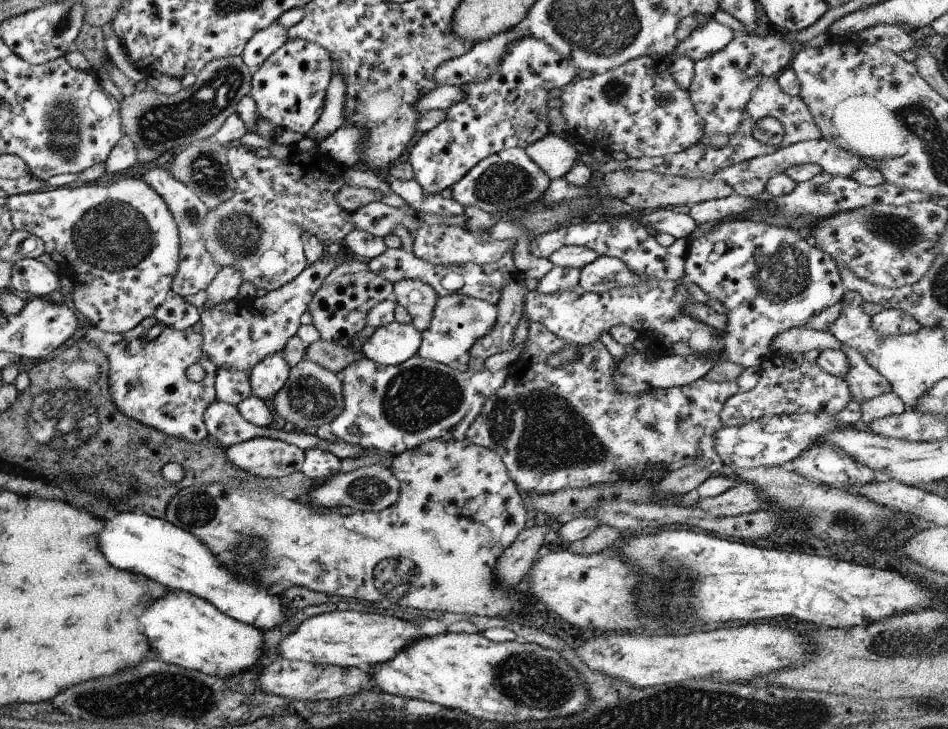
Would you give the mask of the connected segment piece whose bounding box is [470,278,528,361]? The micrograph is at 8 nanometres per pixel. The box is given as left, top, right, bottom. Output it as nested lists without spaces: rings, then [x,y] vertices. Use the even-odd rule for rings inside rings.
[[[515,278],[500,290],[499,308],[501,311],[497,314],[497,320],[492,328],[472,345],[471,358],[484,361],[493,354],[512,349],[514,332],[525,313],[524,298],[527,291],[523,280]]]

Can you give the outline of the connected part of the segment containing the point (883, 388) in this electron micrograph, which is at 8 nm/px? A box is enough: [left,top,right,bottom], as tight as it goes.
[843,360,893,405]

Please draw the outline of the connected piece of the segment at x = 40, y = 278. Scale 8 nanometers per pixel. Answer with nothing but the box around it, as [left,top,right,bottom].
[10,258,61,298]

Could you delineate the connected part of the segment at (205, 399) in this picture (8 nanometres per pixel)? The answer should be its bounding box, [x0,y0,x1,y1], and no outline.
[109,317,216,443]

